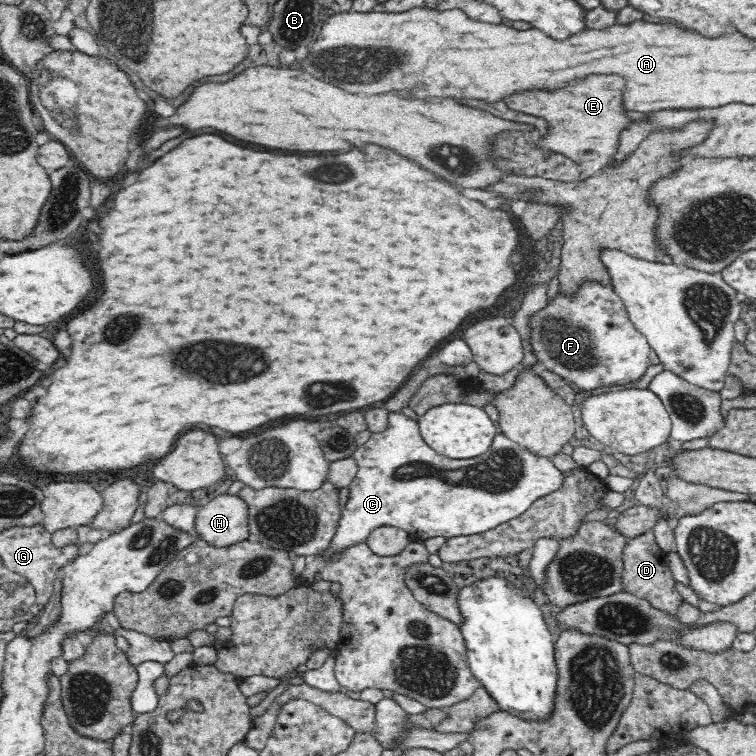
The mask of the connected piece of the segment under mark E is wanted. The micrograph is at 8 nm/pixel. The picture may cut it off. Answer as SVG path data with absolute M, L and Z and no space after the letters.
M590 76L556 92L534 92L506 98L506 104L512 110L546 118L550 128L541 140L542 147L578 163L581 166L579 180L588 180L615 160L622 142L620 132L628 132L634 126L634 120L628 118L622 96L624 88L620 88L618 76Z

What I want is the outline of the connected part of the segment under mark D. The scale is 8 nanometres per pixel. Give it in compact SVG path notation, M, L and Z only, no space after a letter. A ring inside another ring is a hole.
M652 530L628 541L623 550L623 561L624 570L621 577L624 591L637 595L638 598L650 600L654 607L666 611L666 613L677 615L677 610L683 603L683 599L674 586L675 578L668 566L666 553L654 541Z

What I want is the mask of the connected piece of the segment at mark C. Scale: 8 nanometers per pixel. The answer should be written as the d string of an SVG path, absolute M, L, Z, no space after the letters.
M389 413L387 425L386 430L372 433L367 442L358 445L351 454L358 468L356 478L348 485L348 502L341 510L330 544L316 557L333 561L351 546L366 543L369 534L379 526L393 526L405 530L413 540L424 541L437 536L449 539L480 534L525 513L537 498L560 490L565 481L564 472L558 470L549 458L530 453L504 433L496 434L488 452L476 458L451 459L428 446L417 421L403 413Z

